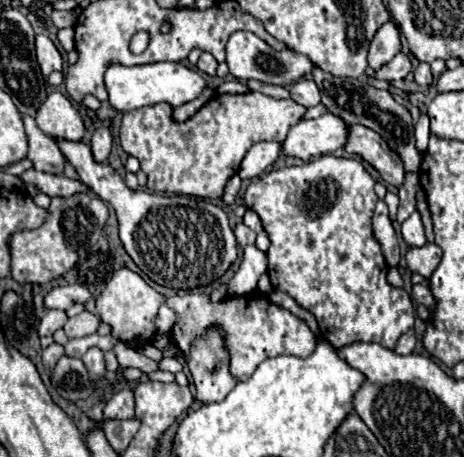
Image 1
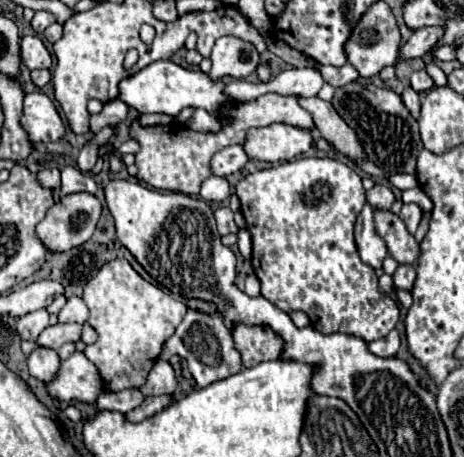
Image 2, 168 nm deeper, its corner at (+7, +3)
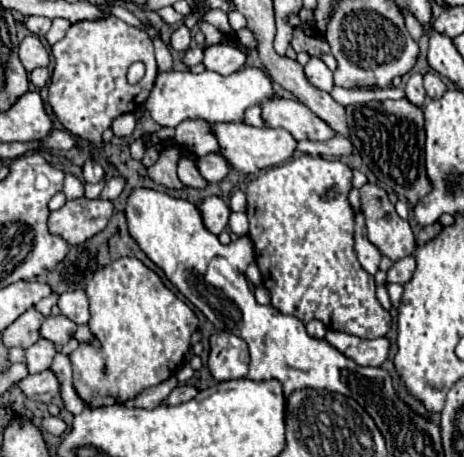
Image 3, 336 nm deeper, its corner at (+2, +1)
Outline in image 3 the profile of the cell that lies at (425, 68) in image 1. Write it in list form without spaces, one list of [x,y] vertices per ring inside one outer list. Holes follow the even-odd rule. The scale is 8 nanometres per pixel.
[[[426,74],[424,76],[424,88],[426,88],[426,94],[430,98],[440,98],[446,92],[446,84],[436,74]]]

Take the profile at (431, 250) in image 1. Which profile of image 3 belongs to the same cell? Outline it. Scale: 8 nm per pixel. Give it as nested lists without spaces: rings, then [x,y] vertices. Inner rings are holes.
[[[364,184],[360,188],[360,206],[366,218],[368,240],[392,262],[414,254],[414,234],[406,220],[396,214],[388,194],[378,184]]]

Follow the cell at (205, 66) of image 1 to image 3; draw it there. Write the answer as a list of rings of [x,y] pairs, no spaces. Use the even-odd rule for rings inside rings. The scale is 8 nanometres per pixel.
[[[188,48],[186,52],[184,52],[184,56],[182,56],[182,62],[186,64],[186,66],[194,66],[194,64],[200,64],[202,62],[202,48]]]

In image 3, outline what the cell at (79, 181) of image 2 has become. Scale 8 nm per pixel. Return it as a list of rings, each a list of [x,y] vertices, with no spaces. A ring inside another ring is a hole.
[[[116,176],[116,178],[108,180],[106,186],[104,186],[104,190],[102,190],[102,198],[116,200],[116,198],[122,194],[124,186],[126,186],[126,178],[122,178],[122,176]]]

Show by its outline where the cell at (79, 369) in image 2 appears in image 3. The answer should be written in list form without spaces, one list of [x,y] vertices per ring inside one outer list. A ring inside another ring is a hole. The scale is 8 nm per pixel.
[[[44,370],[40,374],[28,374],[26,378],[18,380],[16,384],[28,400],[36,400],[36,402],[44,402],[44,404],[52,402],[52,398],[56,398],[58,390],[60,390],[60,384],[50,370]]]

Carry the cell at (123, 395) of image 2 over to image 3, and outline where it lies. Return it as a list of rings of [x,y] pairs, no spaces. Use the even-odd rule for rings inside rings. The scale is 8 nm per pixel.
[[[170,376],[168,380],[164,380],[164,382],[156,384],[156,386],[146,388],[146,390],[144,390],[142,394],[138,394],[134,400],[124,402],[124,406],[138,406],[138,408],[152,410],[152,408],[160,406],[160,404],[162,404],[162,402],[168,398],[168,394],[170,394],[170,392],[176,388],[176,384],[178,384],[176,376]]]

